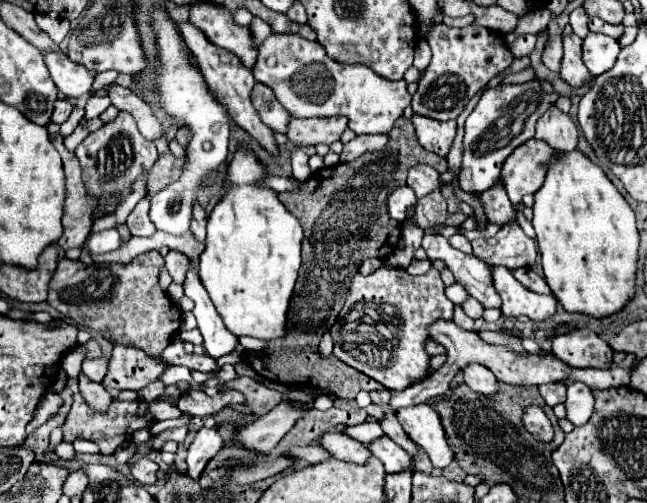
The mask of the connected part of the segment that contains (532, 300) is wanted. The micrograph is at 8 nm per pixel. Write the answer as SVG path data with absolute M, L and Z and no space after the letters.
M492 266L494 288L502 298L504 316L528 316L530 320L546 320L556 312L552 294L538 294L524 288L508 268Z

